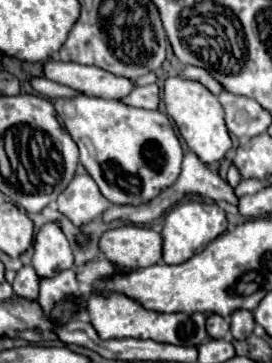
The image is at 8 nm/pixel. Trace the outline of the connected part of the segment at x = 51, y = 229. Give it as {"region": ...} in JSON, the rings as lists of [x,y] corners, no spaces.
{"region":[[[47,223],[37,233],[33,267],[39,277],[53,277],[73,267],[73,253],[57,223]]]}

